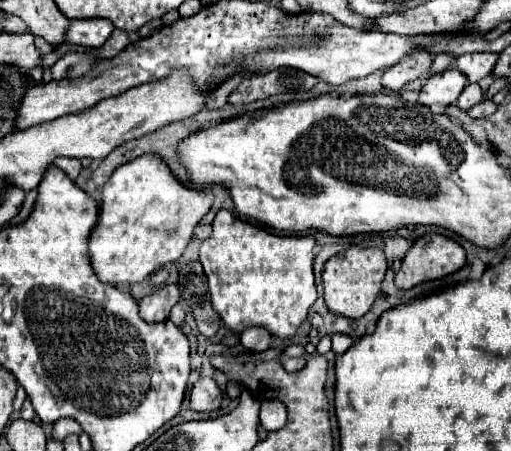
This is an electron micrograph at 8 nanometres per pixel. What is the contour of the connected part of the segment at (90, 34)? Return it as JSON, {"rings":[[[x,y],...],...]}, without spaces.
{"rings":[[[71,19],[63,37],[71,45],[99,49],[103,47],[111,31],[113,23],[109,19]]]}

